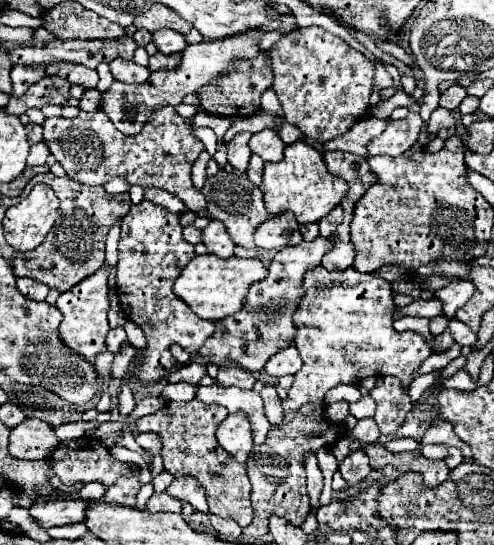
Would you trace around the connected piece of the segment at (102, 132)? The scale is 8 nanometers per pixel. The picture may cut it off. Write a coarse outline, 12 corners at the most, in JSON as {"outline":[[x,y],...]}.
{"outline":[[157,109],[135,137],[101,111],[45,119],[69,179],[165,189],[191,211],[203,143]]}

